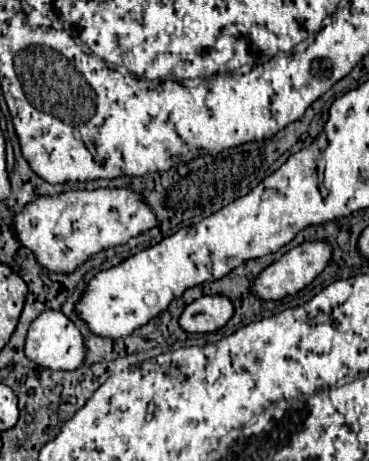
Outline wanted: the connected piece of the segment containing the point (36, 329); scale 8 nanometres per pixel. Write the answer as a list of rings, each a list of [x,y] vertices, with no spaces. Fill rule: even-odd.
[[[46,310],[30,324],[24,352],[32,362],[36,362],[44,368],[50,368],[50,370],[76,370],[84,364],[88,348],[84,344],[84,338],[82,338],[78,326],[68,316],[64,316],[62,310]]]

